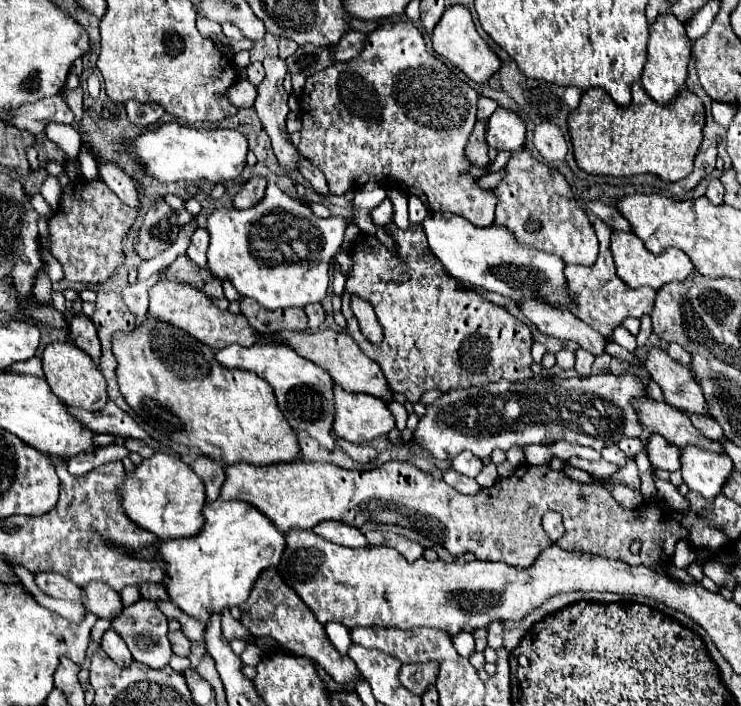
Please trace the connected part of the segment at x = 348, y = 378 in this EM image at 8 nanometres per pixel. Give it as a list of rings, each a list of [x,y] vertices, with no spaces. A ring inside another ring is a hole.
[[[283,331],[279,335],[279,341],[295,349],[301,357],[313,361],[315,365],[321,365],[335,381],[335,385],[341,385],[349,393],[367,393],[385,401],[391,401],[389,387],[385,385],[385,377],[375,361],[371,361],[359,347],[357,343],[345,335],[345,333],[333,333],[333,331],[323,331],[323,333],[307,333],[307,331]]]

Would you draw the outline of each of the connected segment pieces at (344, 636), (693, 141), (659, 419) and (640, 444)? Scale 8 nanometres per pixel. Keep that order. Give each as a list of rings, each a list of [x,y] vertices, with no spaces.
[[[325,623],[325,631],[327,637],[333,641],[333,647],[345,655],[347,649],[352,645],[351,637],[349,637],[349,629],[345,629],[345,625],[337,625],[337,623]]]
[[[639,81],[633,85],[633,101],[627,109],[617,107],[603,89],[589,89],[567,121],[575,161],[585,173],[611,177],[651,173],[665,183],[675,183],[691,173],[695,153],[703,139],[703,125],[705,109],[697,95],[683,89],[671,105],[663,107],[643,93]]]
[[[641,399],[633,401],[633,407],[639,411],[643,427],[647,427],[651,433],[663,435],[669,443],[679,445],[681,449],[685,445],[701,445],[703,449],[713,449],[713,453],[725,453],[725,447],[721,443],[707,439],[689,421],[689,417],[685,417],[679,409],[665,405],[665,401],[659,403],[653,399]]]
[[[621,437],[619,449],[623,449],[631,459],[633,459],[635,455],[639,455],[639,453],[647,453],[645,441],[643,441],[643,439],[631,439],[631,437]]]

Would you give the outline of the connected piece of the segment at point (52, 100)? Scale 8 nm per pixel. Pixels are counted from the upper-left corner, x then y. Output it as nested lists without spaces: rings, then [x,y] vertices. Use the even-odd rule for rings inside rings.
[[[57,93],[53,97],[47,97],[47,99],[37,101],[37,103],[29,103],[29,105],[19,107],[13,113],[13,121],[11,123],[15,127],[27,129],[31,133],[43,133],[45,125],[51,123],[51,121],[71,125],[73,119],[75,119],[75,115],[69,109],[63,93]]]

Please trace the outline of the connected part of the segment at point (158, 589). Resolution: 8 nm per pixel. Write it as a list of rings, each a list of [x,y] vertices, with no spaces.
[[[141,583],[141,585],[137,585],[137,589],[139,589],[143,599],[153,599],[153,601],[169,599],[163,585],[159,585],[159,583]]]

